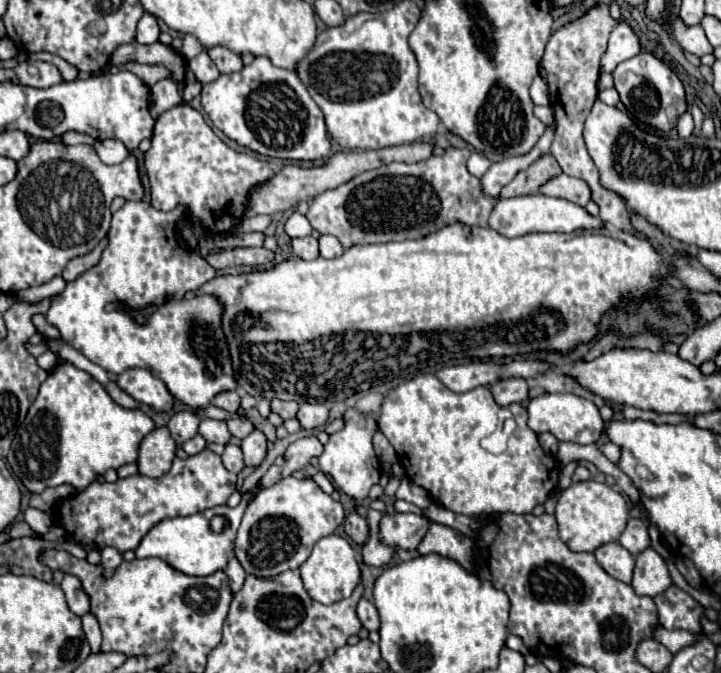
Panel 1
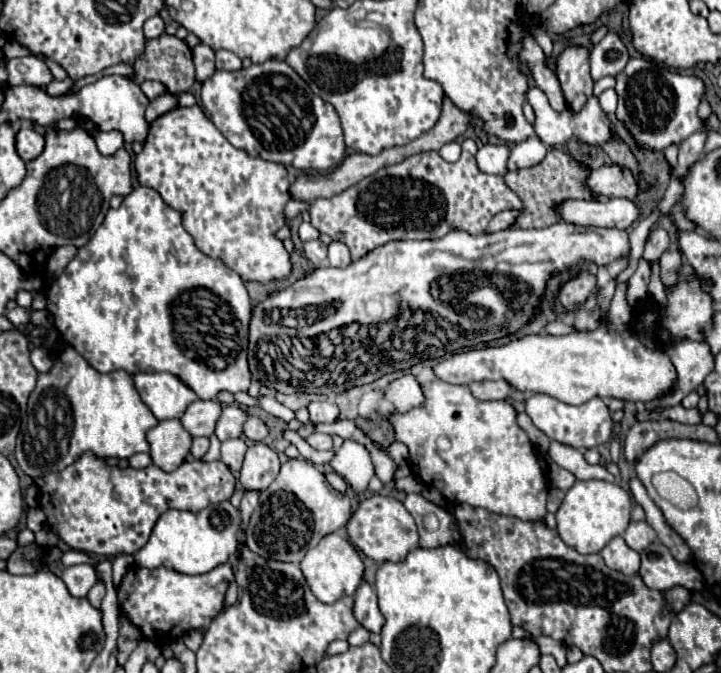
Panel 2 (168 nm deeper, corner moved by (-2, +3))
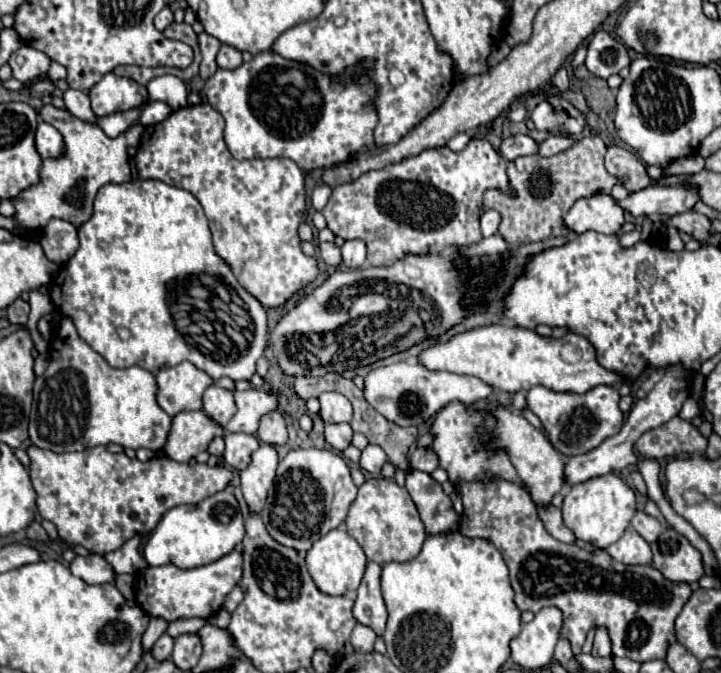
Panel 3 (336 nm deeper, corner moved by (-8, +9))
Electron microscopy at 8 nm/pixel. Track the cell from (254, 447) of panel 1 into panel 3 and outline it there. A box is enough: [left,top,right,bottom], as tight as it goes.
[241,444,277,514]

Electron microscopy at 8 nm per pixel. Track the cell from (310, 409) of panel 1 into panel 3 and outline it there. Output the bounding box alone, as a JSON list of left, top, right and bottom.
[319,392,351,422]

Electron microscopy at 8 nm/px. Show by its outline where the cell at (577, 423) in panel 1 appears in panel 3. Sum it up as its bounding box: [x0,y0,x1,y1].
[527,386,623,456]

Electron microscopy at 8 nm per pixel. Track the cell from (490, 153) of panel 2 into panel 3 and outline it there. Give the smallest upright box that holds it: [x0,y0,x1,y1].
[499,134,537,160]

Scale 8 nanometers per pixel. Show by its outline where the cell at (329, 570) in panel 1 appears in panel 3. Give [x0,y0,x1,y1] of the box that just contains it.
[307,528,367,596]

